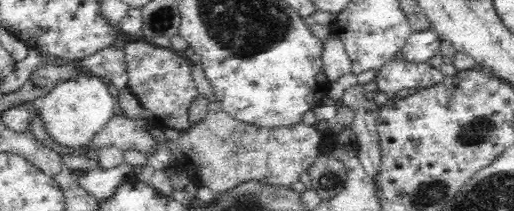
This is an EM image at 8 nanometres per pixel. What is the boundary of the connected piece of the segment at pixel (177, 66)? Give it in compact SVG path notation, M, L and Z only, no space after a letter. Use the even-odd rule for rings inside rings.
M138 38L130 39L122 50L125 53L129 77L128 88L137 96L144 109L144 117L150 124L153 127L172 128L177 131L190 127L188 108L198 96L198 90L188 58L172 48L160 48Z

